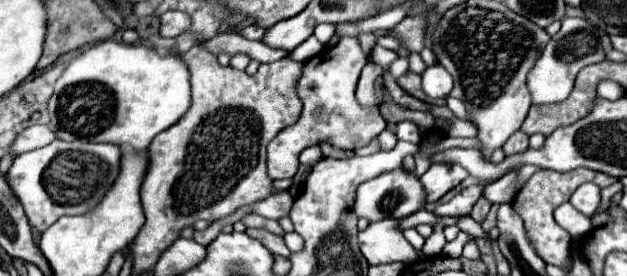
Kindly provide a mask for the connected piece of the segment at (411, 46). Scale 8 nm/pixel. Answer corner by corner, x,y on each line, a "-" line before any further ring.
415,16
415,18
401,20
391,30
377,30
375,36
395,36
403,42
403,46
409,52
421,52
423,42
425,42
425,28
427,28
427,18
425,16

